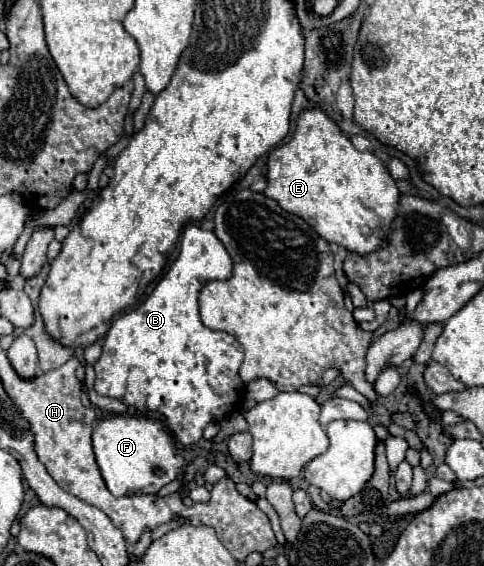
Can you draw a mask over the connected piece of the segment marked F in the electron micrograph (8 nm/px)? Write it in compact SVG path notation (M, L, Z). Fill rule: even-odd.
M110 416L96 424L94 434L94 454L100 466L102 478L114 496L128 494L156 494L162 486L176 480L184 470L184 458L176 454L172 438L164 432L162 424L144 416Z

